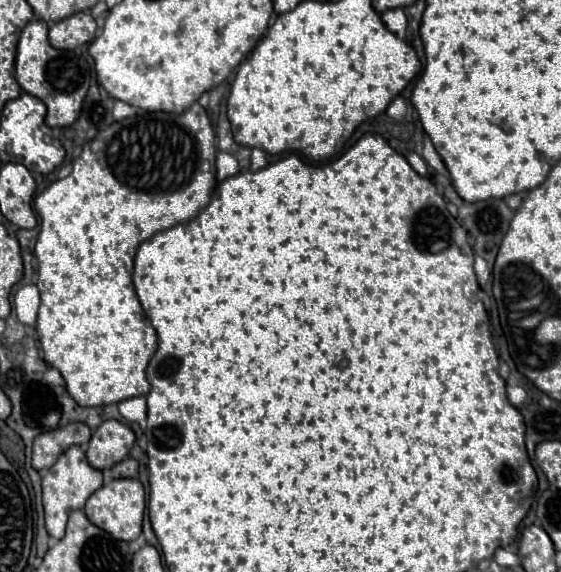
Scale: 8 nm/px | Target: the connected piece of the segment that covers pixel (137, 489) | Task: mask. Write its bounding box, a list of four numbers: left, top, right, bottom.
[84,479,146,541]

